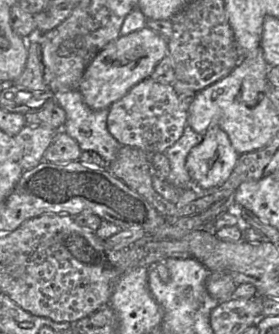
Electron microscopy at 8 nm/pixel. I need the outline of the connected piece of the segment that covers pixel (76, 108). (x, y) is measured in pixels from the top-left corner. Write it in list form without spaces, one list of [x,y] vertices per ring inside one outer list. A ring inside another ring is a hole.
[[[78,90],[56,92],[54,97],[66,113],[66,122],[59,131],[75,139],[82,151],[94,151],[107,163],[113,161],[122,145],[107,128],[109,108],[92,110]]]

